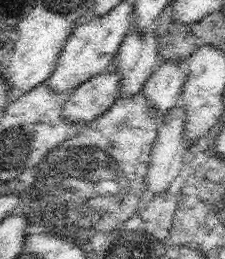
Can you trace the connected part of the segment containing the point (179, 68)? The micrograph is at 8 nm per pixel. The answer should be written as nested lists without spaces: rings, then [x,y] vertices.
[[[175,60],[160,61],[146,80],[142,93],[147,103],[159,112],[166,114],[170,108],[180,105],[183,84],[187,79],[186,62]]]

